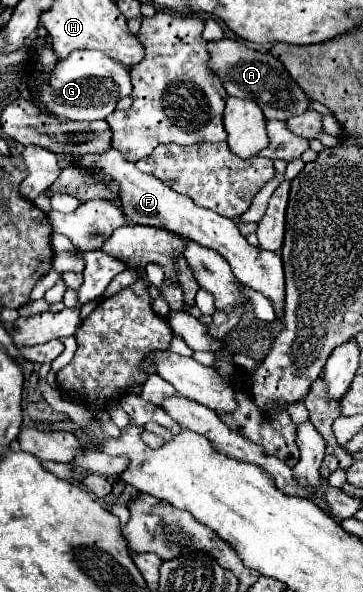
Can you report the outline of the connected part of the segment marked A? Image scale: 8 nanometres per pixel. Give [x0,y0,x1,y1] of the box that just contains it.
[208,39,308,121]

